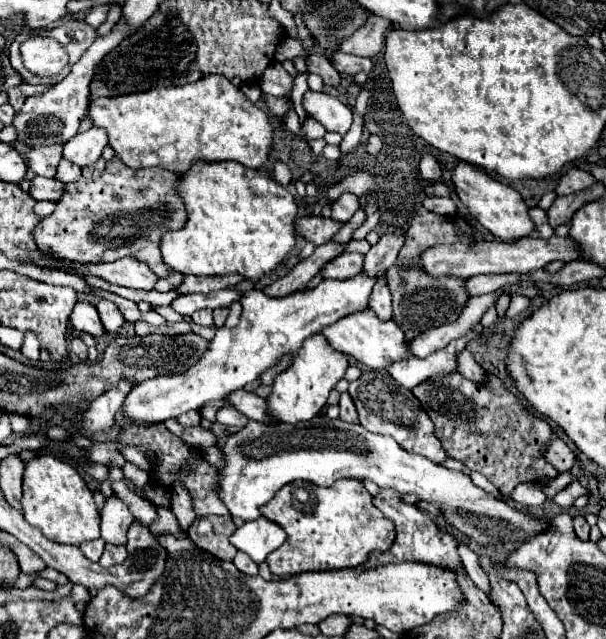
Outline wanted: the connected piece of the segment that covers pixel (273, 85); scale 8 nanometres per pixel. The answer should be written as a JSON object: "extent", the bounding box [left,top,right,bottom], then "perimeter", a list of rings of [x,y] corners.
{"extent":[259,61,295,97],"perimeter":[[[273,61],[267,67],[267,71],[263,73],[259,87],[263,93],[283,97],[283,95],[289,95],[293,91],[293,83],[295,83],[295,79],[283,69],[283,65],[279,61]]]}

